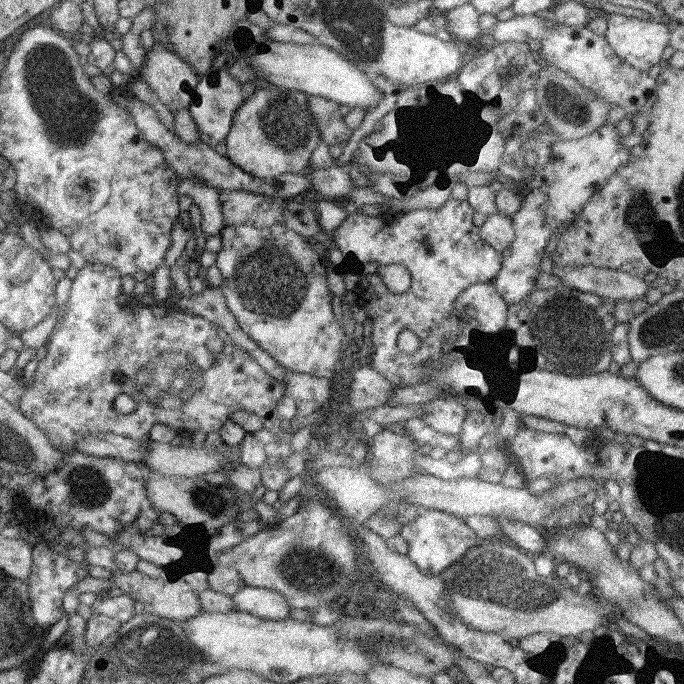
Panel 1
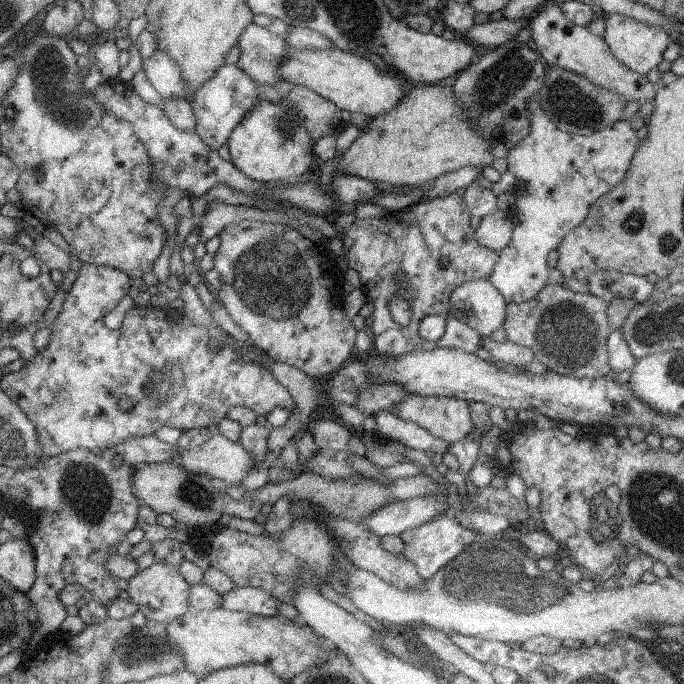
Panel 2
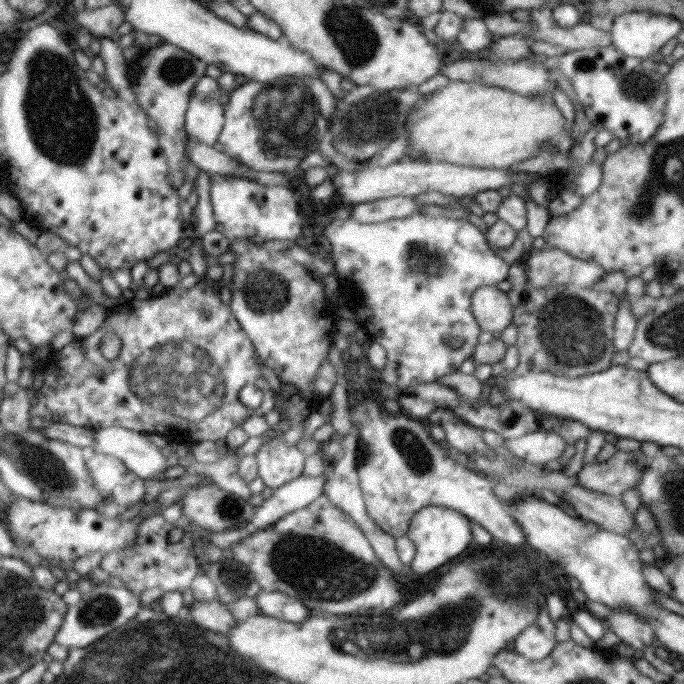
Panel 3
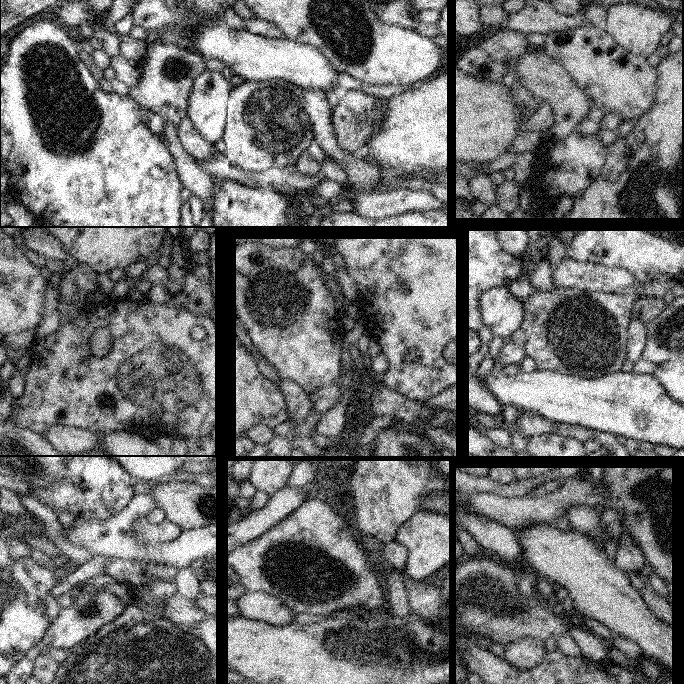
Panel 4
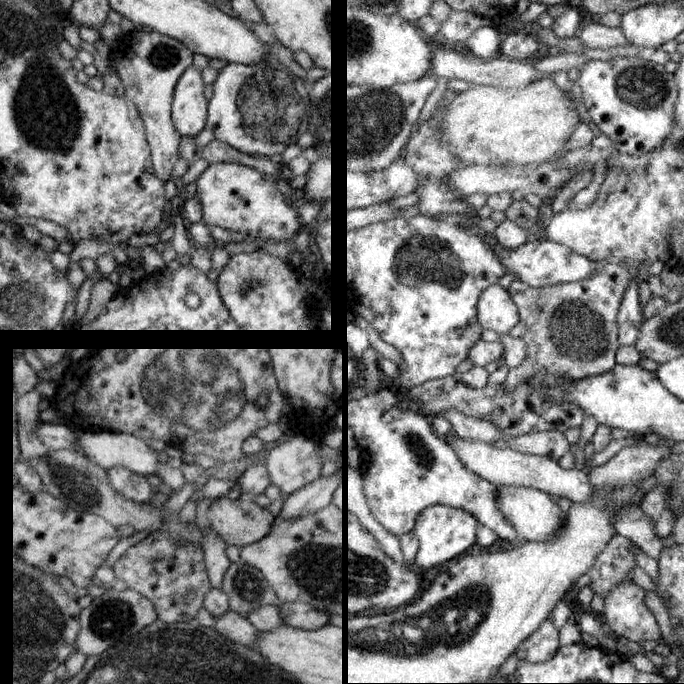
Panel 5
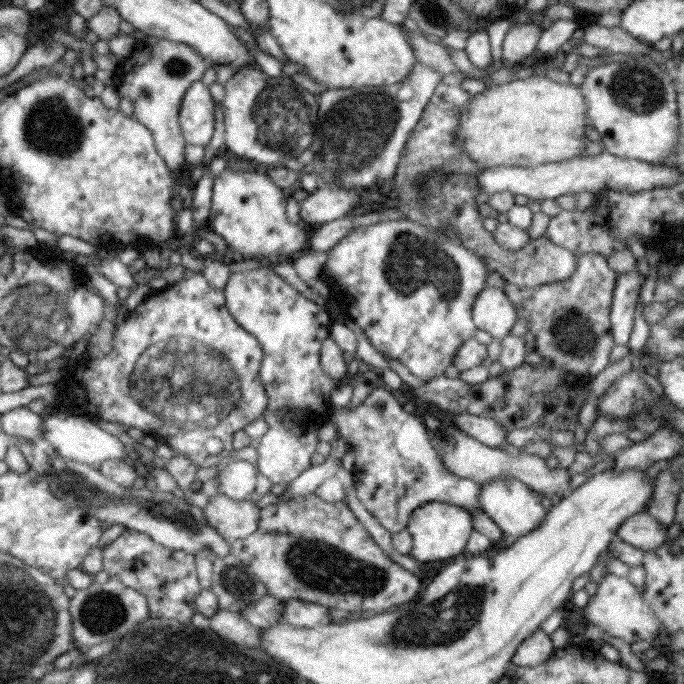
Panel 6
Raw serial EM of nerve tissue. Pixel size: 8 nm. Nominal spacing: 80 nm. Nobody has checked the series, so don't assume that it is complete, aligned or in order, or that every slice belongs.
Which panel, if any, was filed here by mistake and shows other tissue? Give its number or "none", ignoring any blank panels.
none

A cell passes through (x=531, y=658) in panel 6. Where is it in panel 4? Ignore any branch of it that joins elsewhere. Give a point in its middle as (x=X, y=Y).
(x=525, y=654)

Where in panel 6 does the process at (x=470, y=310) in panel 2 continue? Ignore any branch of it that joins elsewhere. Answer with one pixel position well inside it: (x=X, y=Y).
(x=493, y=313)

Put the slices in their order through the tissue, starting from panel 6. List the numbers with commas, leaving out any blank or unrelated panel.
6, 5, 3, 4, 1, 2

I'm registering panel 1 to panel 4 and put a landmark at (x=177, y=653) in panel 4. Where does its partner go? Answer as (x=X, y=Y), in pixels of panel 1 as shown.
(x=190, y=653)

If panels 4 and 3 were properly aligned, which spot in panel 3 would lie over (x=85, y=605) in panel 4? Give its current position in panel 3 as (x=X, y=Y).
(x=98, y=605)

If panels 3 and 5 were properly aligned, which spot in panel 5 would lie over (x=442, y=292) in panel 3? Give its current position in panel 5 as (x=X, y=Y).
(x=446, y=291)

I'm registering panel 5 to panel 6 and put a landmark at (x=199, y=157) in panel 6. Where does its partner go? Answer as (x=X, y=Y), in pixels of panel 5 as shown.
(x=187, y=144)

